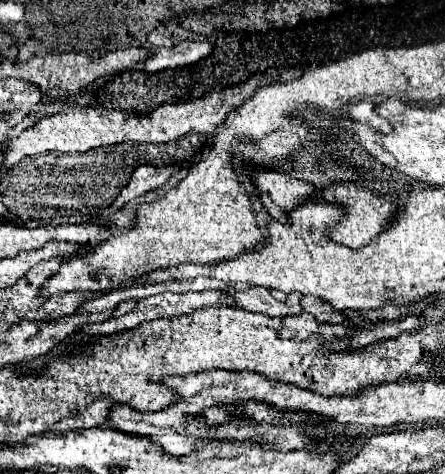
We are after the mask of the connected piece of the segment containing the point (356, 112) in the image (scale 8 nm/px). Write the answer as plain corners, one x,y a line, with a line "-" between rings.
367,99
357,101
357,103
349,105
349,117
351,117
353,121
367,123
367,125
371,125
371,127
373,127
373,129
377,129
377,131
387,131
387,133
391,131
389,121
385,123
385,119
383,119
383,117
379,117
379,115
373,111
373,105
371,105

